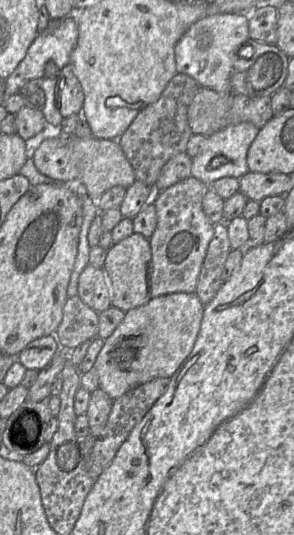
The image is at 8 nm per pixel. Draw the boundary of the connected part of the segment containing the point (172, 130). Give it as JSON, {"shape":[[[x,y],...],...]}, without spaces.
{"shape":[[[176,73],[160,97],[142,109],[117,139],[137,180],[154,189],[154,184],[165,163],[176,154],[186,151],[188,140],[193,134],[188,122],[188,107],[200,87],[189,75]]]}

